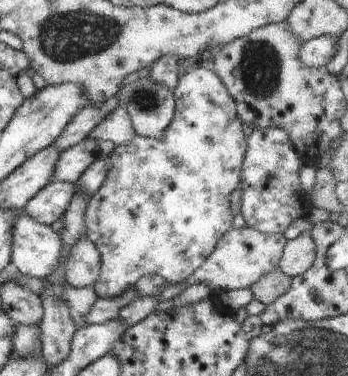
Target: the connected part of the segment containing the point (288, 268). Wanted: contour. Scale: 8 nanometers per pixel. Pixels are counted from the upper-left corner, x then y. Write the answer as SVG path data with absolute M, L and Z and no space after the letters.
M304 231L302 235L287 240L278 268L282 270L284 275L293 278L304 273L316 258L314 239L312 239L310 232Z

